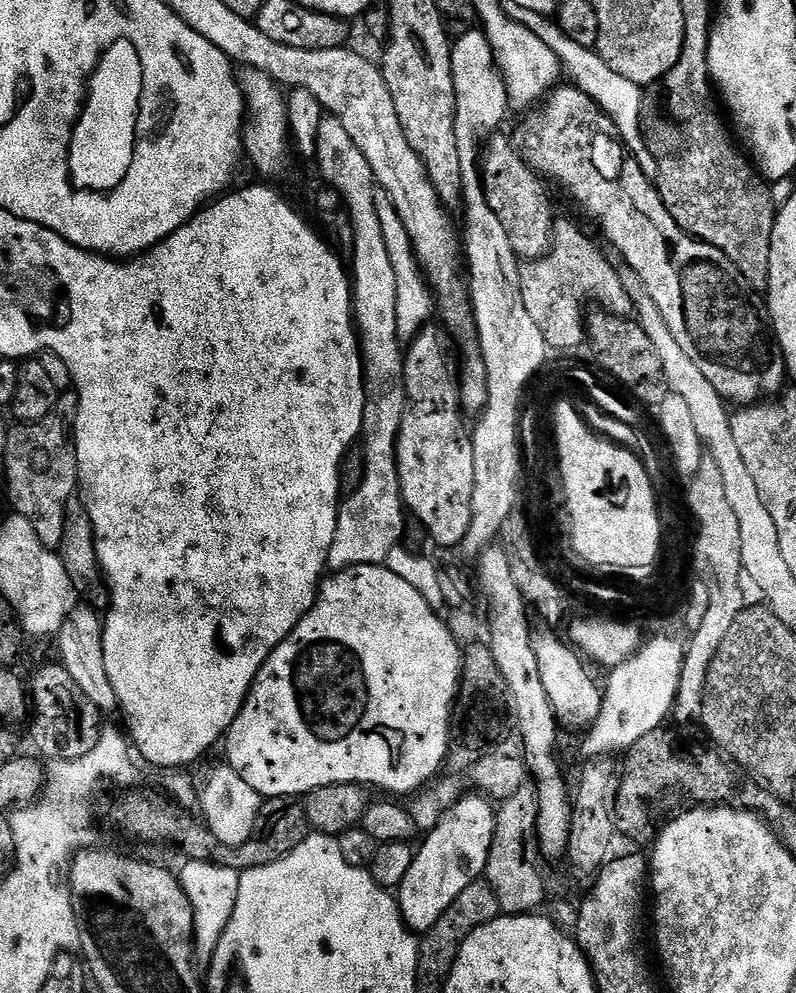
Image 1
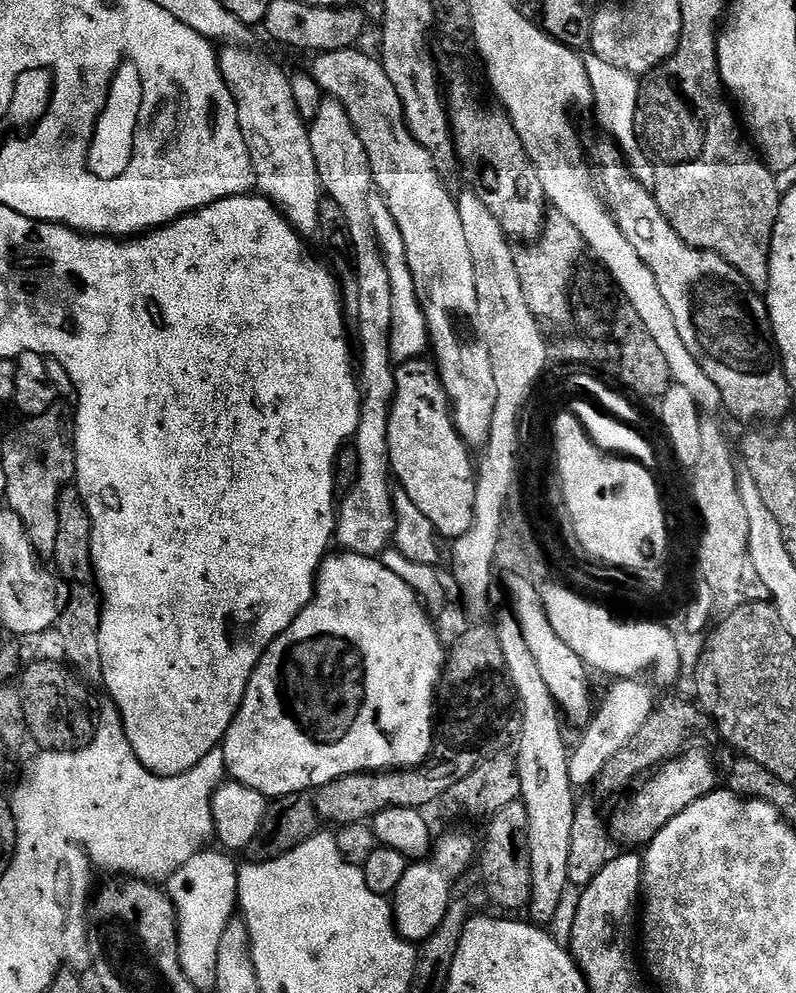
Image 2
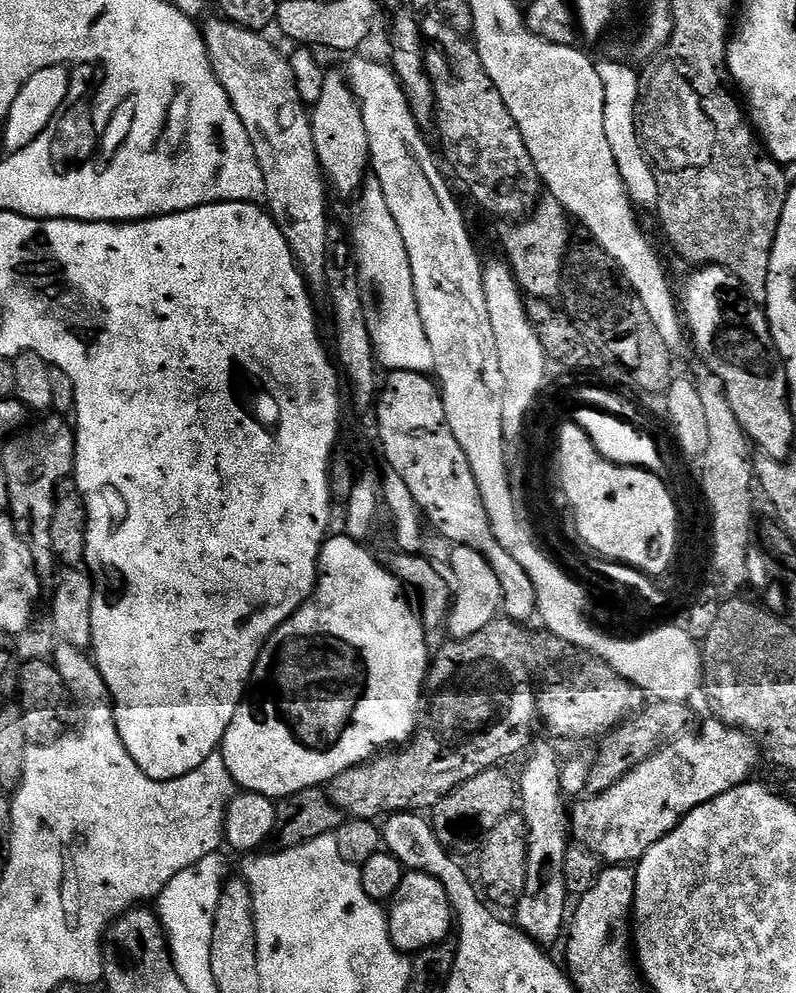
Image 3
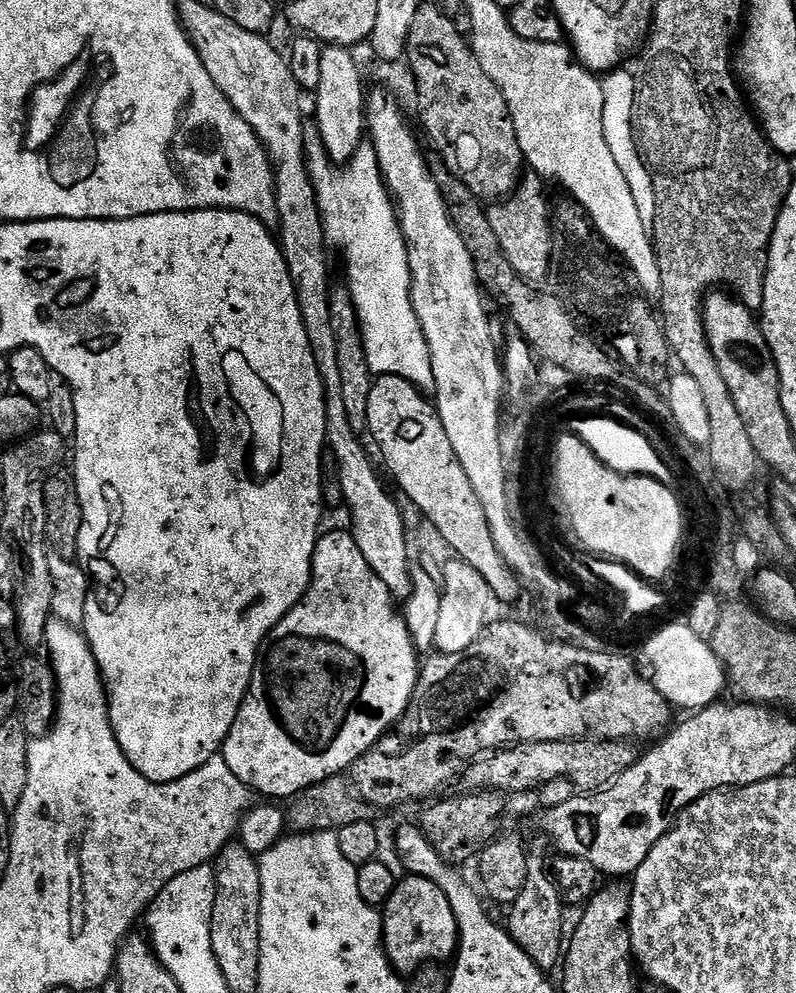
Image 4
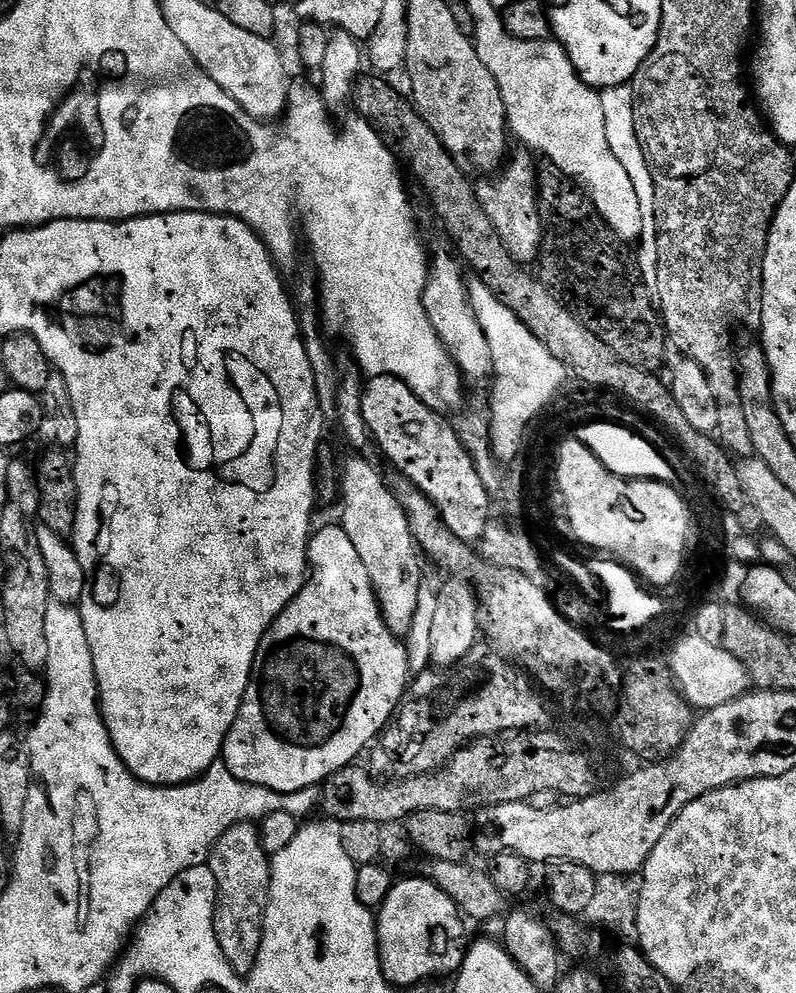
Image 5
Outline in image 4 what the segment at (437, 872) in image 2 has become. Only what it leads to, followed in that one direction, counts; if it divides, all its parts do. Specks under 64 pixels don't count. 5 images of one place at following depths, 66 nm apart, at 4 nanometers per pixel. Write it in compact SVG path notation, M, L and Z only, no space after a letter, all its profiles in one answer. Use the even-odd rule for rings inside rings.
M408 876L397 883L394 894L382 906L384 953L401 974L417 972L422 966L448 962L460 946L460 927L450 910L450 902L434 882L421 876Z

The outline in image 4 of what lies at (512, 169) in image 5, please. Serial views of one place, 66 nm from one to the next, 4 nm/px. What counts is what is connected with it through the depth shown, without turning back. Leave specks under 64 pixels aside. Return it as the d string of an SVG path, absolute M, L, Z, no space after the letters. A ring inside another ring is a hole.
M531 170L523 173L511 196L487 205L488 221L506 254L510 266L529 284L539 285L548 279L548 267L552 257L553 205L548 205L548 192L543 176Z

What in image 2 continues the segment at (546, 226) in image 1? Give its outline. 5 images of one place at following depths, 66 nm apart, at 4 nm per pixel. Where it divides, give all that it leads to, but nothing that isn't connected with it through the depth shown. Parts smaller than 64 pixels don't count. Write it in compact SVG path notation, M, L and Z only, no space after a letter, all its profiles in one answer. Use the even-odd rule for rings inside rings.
M458 61L441 63L439 70L446 85L448 120L452 124L456 158L459 167L464 167L467 187L486 202L486 210L498 218L498 224L513 241L535 241L544 230L550 205L542 190L542 178L538 178L538 170L526 154L522 138L518 138L518 130L514 130L512 121L503 111L487 112L480 105L475 86Z

